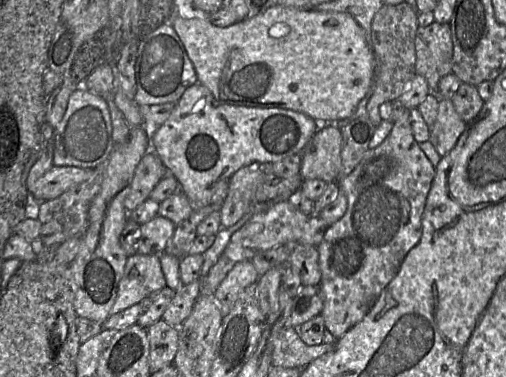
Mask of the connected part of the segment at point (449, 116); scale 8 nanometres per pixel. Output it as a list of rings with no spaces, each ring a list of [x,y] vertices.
[[[440,98],[429,139],[440,157],[452,150],[465,128],[466,123],[456,112],[451,99]]]

